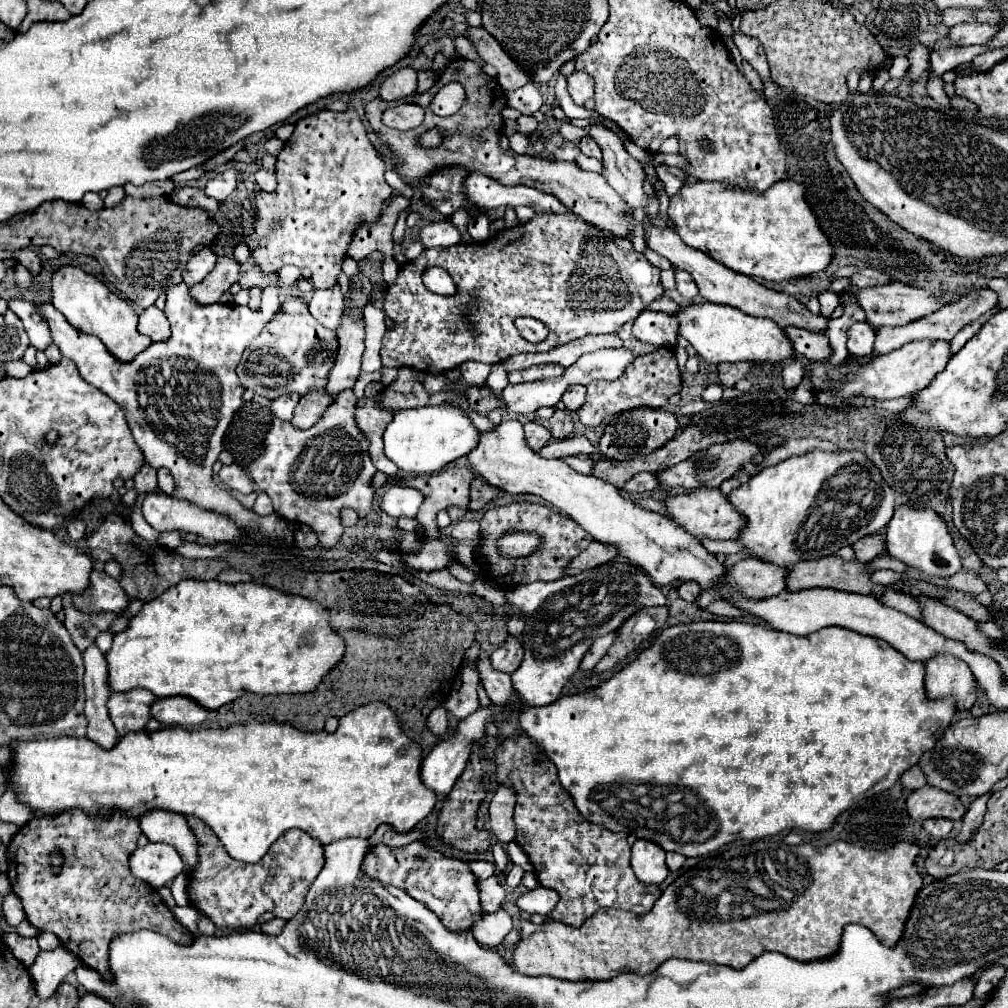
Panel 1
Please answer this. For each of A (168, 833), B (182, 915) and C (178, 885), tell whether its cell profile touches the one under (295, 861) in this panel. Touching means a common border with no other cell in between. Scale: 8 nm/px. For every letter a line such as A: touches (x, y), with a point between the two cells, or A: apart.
A: touches (198, 844)
B: touches (197, 909)
C: touches (187, 890)

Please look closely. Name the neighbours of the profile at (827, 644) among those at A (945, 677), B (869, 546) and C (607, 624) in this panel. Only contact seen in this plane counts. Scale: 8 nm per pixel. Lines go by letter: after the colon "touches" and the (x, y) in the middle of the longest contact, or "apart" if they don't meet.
A: touches (932, 698)
B: apart
C: touches (521, 699)

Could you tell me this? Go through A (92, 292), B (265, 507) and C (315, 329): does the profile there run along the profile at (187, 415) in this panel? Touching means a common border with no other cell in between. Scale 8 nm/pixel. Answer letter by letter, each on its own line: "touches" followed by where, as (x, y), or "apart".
A: touches (97, 337)
B: touches (260, 514)
C: touches (250, 344)

